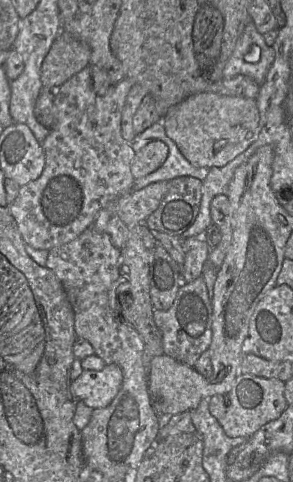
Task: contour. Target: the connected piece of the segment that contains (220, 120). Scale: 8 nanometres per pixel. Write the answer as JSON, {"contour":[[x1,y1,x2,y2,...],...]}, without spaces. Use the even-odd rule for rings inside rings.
{"contour":[[201,92,172,106,162,119,166,135,197,167,221,167,244,152,258,137,260,114,256,99]]}

